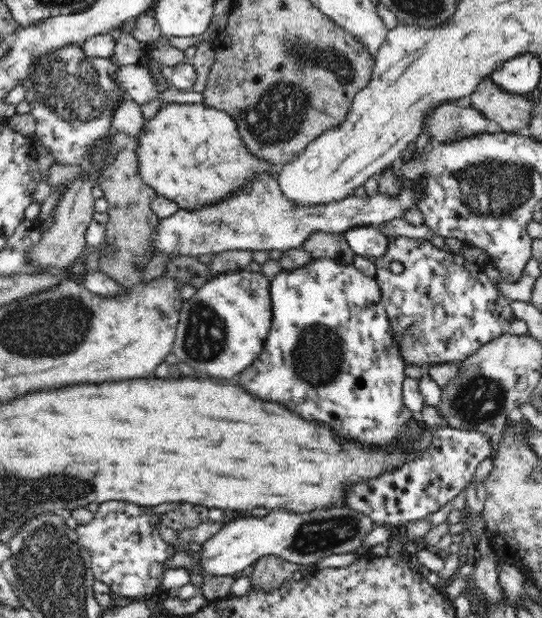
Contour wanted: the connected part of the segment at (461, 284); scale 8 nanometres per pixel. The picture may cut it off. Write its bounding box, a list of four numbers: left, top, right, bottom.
[374,237,517,370]

